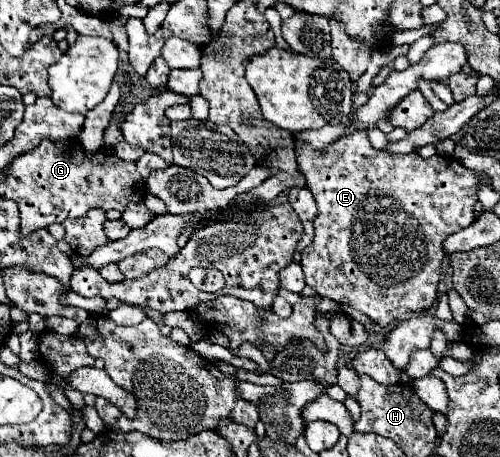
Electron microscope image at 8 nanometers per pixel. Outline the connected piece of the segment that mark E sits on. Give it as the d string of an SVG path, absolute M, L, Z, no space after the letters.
M365 131L341 137L323 153L303 143L297 145L295 151L299 169L319 207L319 215L315 217L315 239L301 253L305 283L321 297L329 297L339 305L349 303L363 311L379 327L401 321L405 313L429 309L437 299L441 261L445 259L441 243L473 223L473 205L477 201L477 183L481 177L451 157L433 155L423 159L417 153L389 157L389 153L369 145Z

